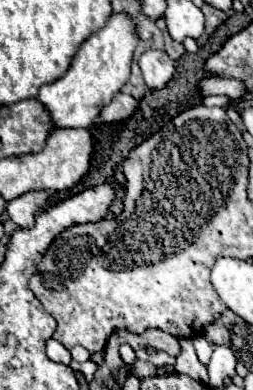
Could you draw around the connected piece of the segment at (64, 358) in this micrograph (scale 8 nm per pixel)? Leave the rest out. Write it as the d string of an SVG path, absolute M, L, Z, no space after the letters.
M49 340L49 342L47 342L47 356L49 356L49 360L53 360L53 362L61 362L61 364L69 364L69 362L71 362L69 350L67 350L63 344L59 344L57 340Z

